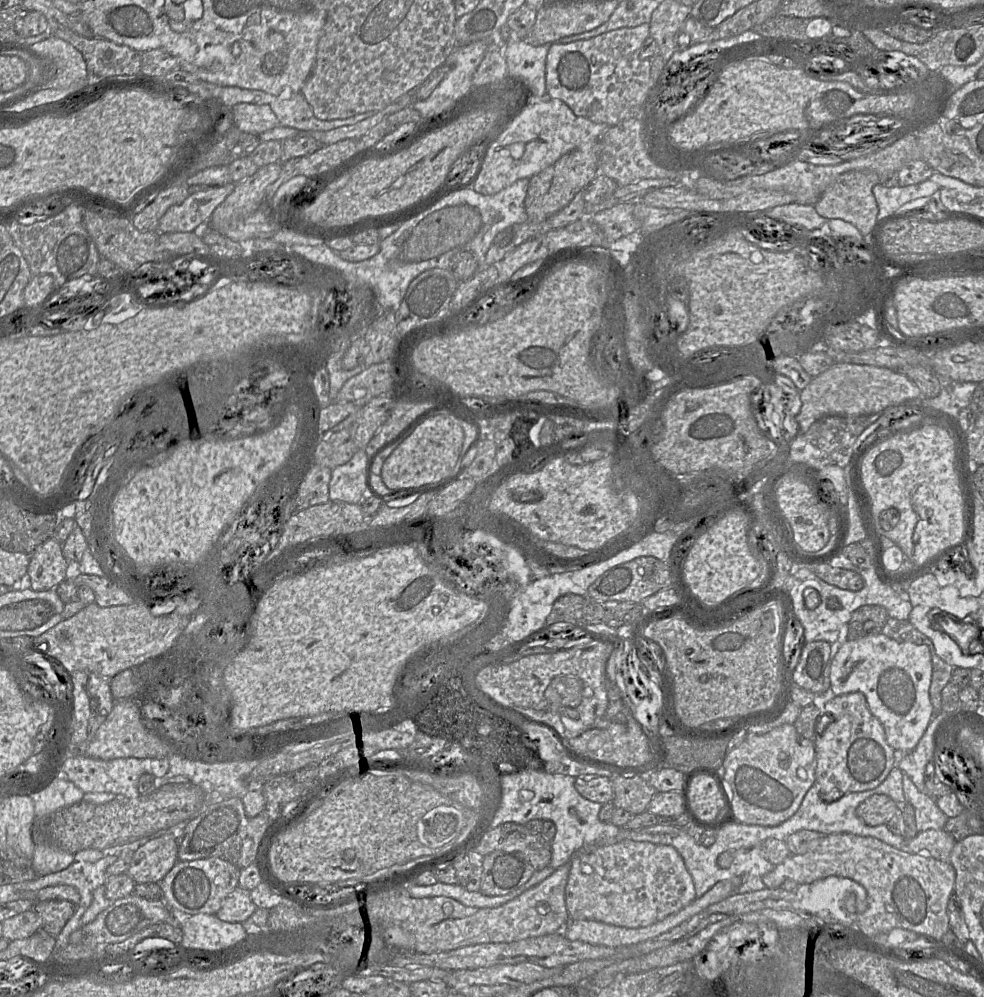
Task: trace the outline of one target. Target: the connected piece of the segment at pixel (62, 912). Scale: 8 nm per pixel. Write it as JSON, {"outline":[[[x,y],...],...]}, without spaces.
{"outline":[[[50,900],[34,903],[33,910],[42,919],[42,930],[56,937],[75,913],[76,906],[67,900]]]}

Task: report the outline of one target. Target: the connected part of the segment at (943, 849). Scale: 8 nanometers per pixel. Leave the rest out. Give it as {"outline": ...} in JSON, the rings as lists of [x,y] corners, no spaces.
{"outline":[[[929,829],[907,840],[908,853],[931,855],[943,862],[950,862],[950,853],[955,843],[953,836],[944,829]]]}

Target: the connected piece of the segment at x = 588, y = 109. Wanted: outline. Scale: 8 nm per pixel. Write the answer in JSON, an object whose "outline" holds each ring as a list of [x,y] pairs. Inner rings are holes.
{"outline":[[[649,23],[622,27],[599,36],[561,44],[554,42],[546,60],[546,85],[549,97],[563,101],[575,115],[594,123],[615,126],[629,118],[639,118],[639,110],[652,87],[651,59],[642,58],[642,45],[650,36]]]}

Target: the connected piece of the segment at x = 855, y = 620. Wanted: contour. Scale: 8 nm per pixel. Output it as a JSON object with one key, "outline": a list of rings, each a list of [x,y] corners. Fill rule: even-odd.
{"outline":[[[864,605],[856,609],[847,624],[847,639],[859,639],[870,633],[881,633],[888,619],[887,611],[879,605]]]}

